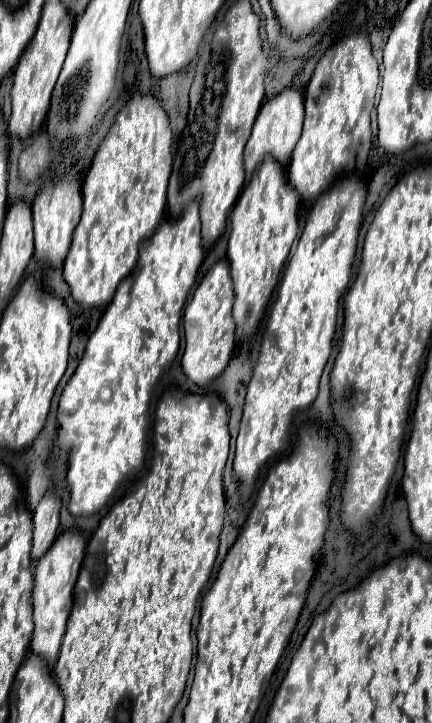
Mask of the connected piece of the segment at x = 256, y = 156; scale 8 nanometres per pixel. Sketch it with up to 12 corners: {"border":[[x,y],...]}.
{"border":[[303,93],[265,101],[245,145],[245,171],[265,155],[287,165],[301,135]]}

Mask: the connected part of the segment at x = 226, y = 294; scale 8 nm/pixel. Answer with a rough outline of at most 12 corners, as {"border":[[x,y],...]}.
{"border":[[229,263],[207,271],[183,313],[185,377],[199,387],[235,351]]}

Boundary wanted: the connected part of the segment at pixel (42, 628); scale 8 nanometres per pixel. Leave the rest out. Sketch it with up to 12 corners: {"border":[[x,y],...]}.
{"border":[[65,531],[35,567],[31,651],[55,665],[85,539]]}

